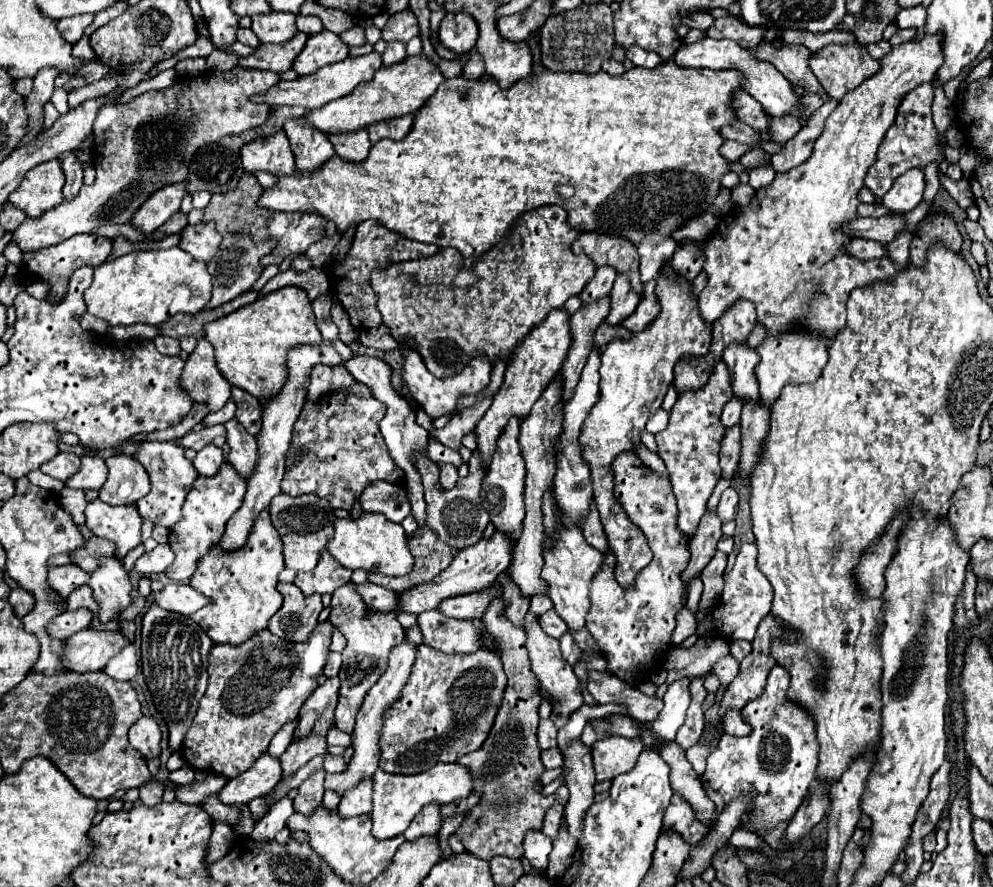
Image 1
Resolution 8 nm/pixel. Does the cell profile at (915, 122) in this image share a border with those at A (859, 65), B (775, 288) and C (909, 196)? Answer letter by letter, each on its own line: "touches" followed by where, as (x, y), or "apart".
A: apart
B: touches (891, 126)
C: touches (898, 177)

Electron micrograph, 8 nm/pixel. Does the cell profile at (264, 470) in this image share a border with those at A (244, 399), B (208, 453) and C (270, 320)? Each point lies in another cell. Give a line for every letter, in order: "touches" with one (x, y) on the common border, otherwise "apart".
A: touches (261, 421)
B: apart
C: touches (286, 365)

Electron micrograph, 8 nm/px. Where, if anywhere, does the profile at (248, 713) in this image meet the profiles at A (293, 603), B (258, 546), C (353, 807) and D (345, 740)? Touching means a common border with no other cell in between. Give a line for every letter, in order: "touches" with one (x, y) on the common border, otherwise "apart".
A: touches (290, 640)
B: touches (240, 642)
C: apart
D: apart

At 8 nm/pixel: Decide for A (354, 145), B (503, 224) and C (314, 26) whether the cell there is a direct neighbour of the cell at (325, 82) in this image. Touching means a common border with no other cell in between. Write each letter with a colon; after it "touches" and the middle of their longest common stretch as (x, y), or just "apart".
A: apart
B: touches (347, 94)
C: apart

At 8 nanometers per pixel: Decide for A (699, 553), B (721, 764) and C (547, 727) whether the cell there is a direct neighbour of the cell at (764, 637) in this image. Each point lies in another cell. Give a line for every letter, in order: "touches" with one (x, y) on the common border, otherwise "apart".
A: apart
B: touches (763, 688)
C: apart

